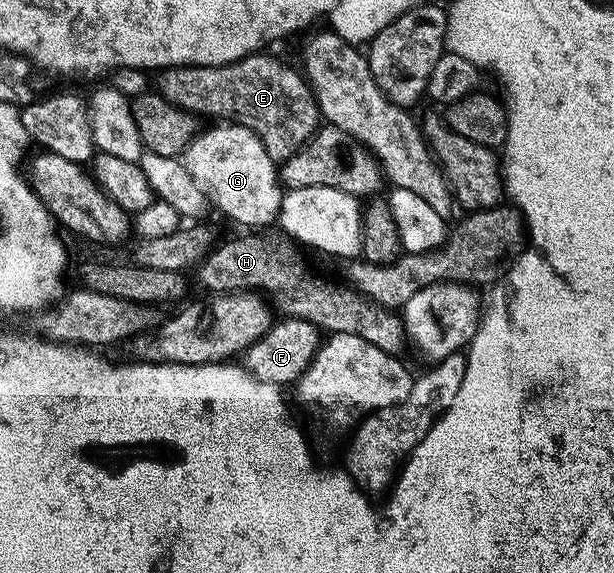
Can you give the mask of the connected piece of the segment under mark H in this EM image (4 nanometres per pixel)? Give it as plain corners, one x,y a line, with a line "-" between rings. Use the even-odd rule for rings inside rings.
276,232
270,238
235,238
220,246
221,243
210,250
195,270
198,280
213,290
209,292
214,295
260,292
267,296
278,315
309,321
321,332
363,336
367,344
375,344
375,348
383,348
388,354
400,355
405,342
407,346
405,324
400,313
370,302
348,285
336,286
333,282
316,278
305,267
301,250
292,238

